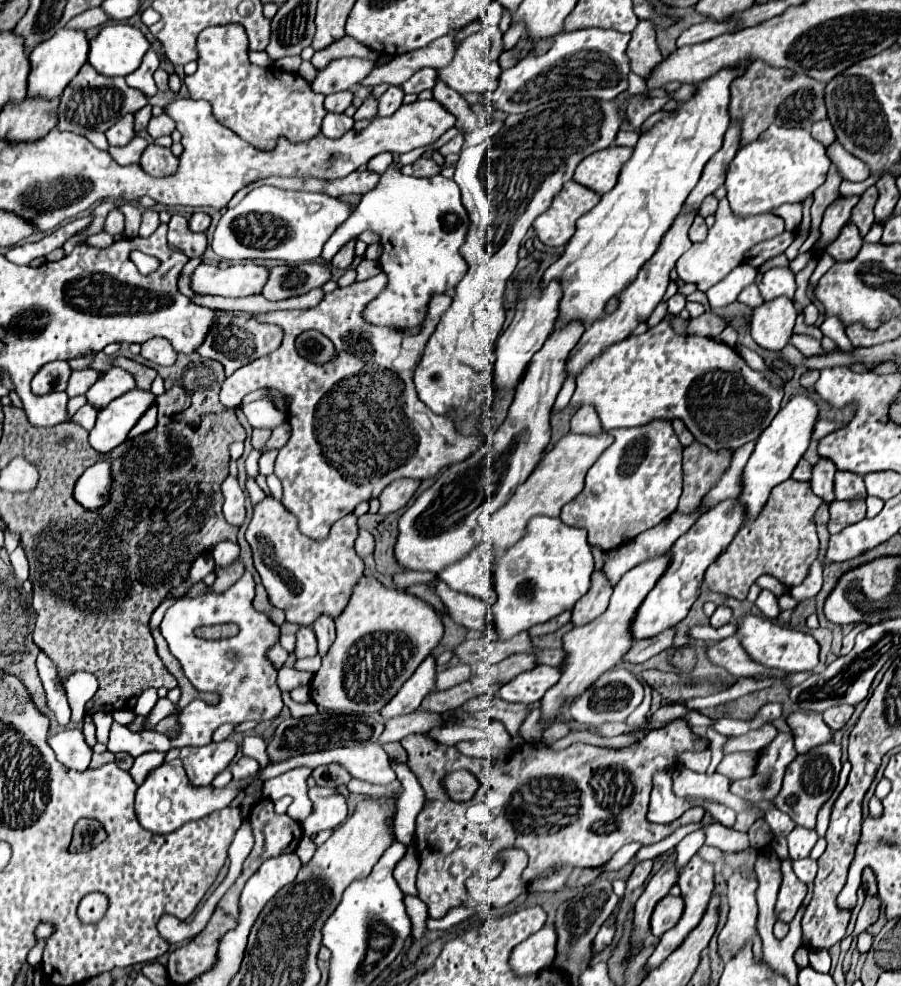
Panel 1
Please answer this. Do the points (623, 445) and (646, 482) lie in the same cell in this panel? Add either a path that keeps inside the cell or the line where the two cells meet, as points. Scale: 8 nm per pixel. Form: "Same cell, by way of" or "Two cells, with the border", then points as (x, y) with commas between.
Same cell, by way of (612, 477)

